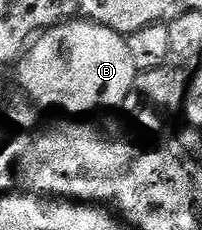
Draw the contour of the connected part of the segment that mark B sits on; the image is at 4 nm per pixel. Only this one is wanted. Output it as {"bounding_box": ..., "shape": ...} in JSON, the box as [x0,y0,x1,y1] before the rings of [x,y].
{"bounding_box":[16,19,138,117],"shape":[[[71,19],[69,21],[61,22],[61,30],[55,31],[53,27],[41,32],[27,46],[26,50],[22,52],[20,58],[17,60],[16,68],[18,67],[18,83],[23,87],[25,94],[29,97],[30,101],[36,104],[39,108],[47,109],[46,107],[55,107],[55,112],[65,113],[70,117],[90,117],[93,111],[106,111],[109,107],[114,109],[121,108],[124,97],[128,97],[128,89],[132,89],[132,81],[136,81],[138,70],[132,61],[132,53],[128,53],[128,45],[126,44],[126,36],[118,31],[105,27],[100,23],[91,22],[88,19]]]}

